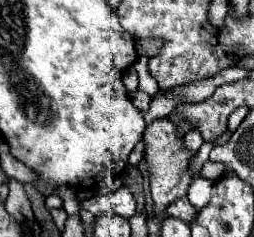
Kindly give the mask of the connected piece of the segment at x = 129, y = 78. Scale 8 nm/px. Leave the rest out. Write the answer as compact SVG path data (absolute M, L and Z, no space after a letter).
M131 67L131 69L127 69L127 73L123 73L123 85L127 87L127 91L137 91L137 87L139 87L139 75L137 75L137 71Z

